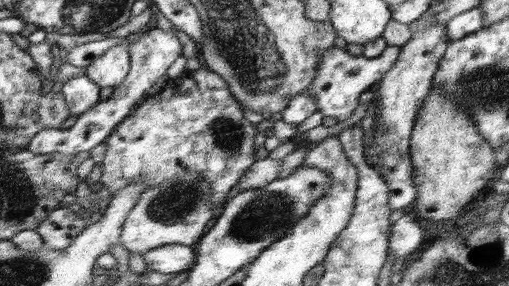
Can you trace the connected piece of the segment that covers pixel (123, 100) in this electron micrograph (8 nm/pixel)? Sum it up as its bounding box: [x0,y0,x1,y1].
[27,22,183,154]

